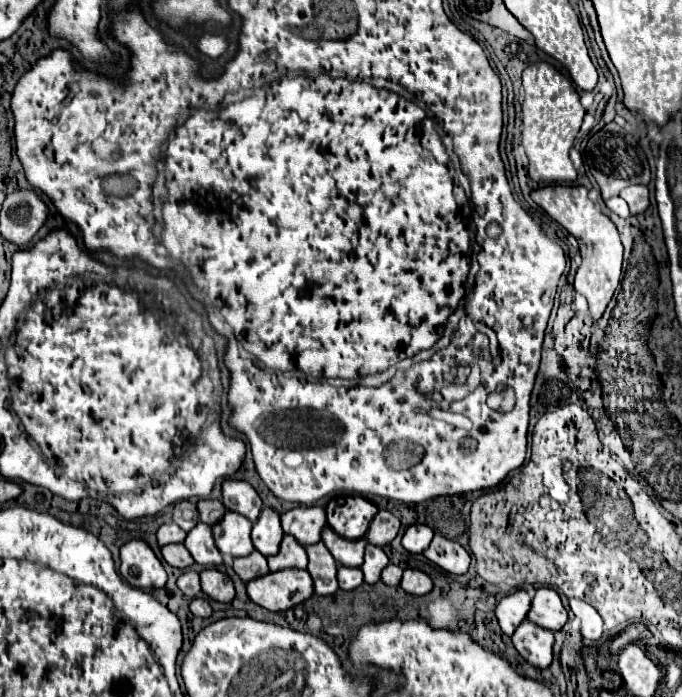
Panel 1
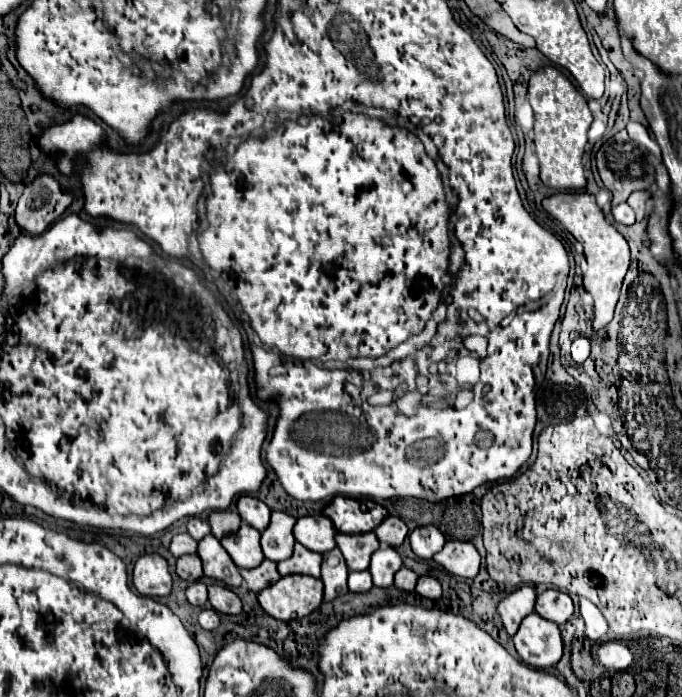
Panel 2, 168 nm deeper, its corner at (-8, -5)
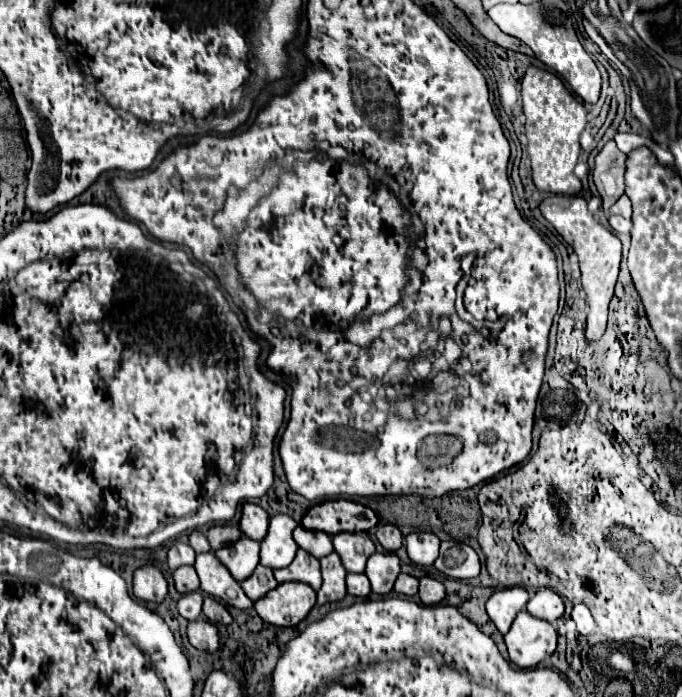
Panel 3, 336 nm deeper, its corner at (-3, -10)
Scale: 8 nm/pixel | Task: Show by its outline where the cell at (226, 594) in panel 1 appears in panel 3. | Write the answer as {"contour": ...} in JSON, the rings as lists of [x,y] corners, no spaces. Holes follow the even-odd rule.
{"contour":[[[205,596],[203,614],[205,614],[207,620],[211,620],[211,622],[215,622],[215,624],[231,624],[231,620],[233,620],[231,614],[227,612],[227,608],[225,608],[219,600],[215,600],[215,598],[211,598],[211,596]]]}

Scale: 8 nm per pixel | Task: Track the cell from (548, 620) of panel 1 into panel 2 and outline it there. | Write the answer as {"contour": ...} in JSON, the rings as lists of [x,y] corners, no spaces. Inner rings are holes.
{"contour":[[[546,589],[544,593],[538,595],[534,611],[548,621],[564,625],[568,621],[568,617],[572,615],[574,605],[572,605],[572,599],[566,593],[556,591],[556,589]]]}

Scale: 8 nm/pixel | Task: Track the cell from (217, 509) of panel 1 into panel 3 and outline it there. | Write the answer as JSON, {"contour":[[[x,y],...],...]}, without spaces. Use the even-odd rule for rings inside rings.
{"contour":[[[215,524],[207,530],[207,540],[213,550],[219,550],[225,544],[231,544],[241,538],[241,530],[231,524]]]}

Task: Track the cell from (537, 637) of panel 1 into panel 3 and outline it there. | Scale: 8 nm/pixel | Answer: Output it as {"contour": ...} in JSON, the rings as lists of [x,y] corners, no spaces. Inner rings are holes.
{"contour":[[[523,610],[523,612],[519,612],[519,616],[513,622],[511,630],[505,634],[505,644],[507,644],[507,650],[509,650],[509,660],[515,666],[531,668],[531,666],[537,666],[539,662],[543,662],[545,658],[549,658],[555,652],[557,630],[549,622],[533,618],[527,610]]]}

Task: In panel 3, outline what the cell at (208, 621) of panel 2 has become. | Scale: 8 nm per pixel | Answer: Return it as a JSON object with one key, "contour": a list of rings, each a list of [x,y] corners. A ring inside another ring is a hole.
{"contour":[[[199,618],[195,622],[189,622],[187,626],[187,634],[189,634],[189,642],[199,648],[199,650],[207,650],[207,652],[215,652],[219,648],[219,634],[215,624],[211,624],[207,618]]]}

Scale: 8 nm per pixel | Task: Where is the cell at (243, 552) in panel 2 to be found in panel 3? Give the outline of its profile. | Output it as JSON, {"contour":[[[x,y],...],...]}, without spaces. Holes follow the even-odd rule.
{"contour":[[[241,536],[239,542],[219,548],[215,552],[215,556],[225,564],[225,568],[231,572],[231,576],[237,582],[241,582],[259,564],[259,542],[255,542],[247,536]]]}

